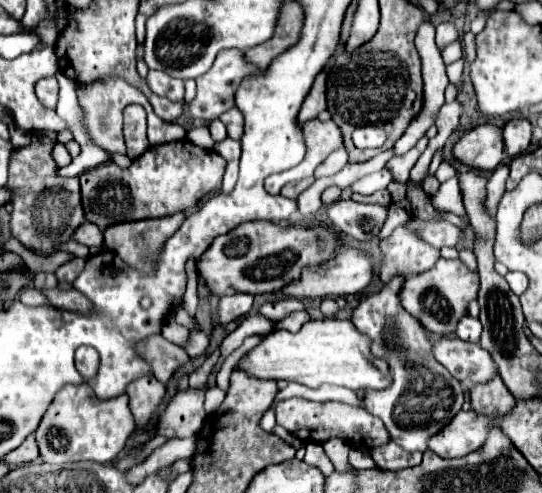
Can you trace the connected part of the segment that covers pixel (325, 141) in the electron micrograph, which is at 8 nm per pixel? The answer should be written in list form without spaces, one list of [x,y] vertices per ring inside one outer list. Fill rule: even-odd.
[[[314,118],[304,124],[302,134],[304,134],[304,144],[306,144],[304,160],[286,172],[267,177],[264,187],[270,194],[280,194],[280,188],[292,180],[302,180],[302,178],[312,176],[316,166],[324,162],[330,152],[342,146],[342,132],[332,120],[322,122]]]

